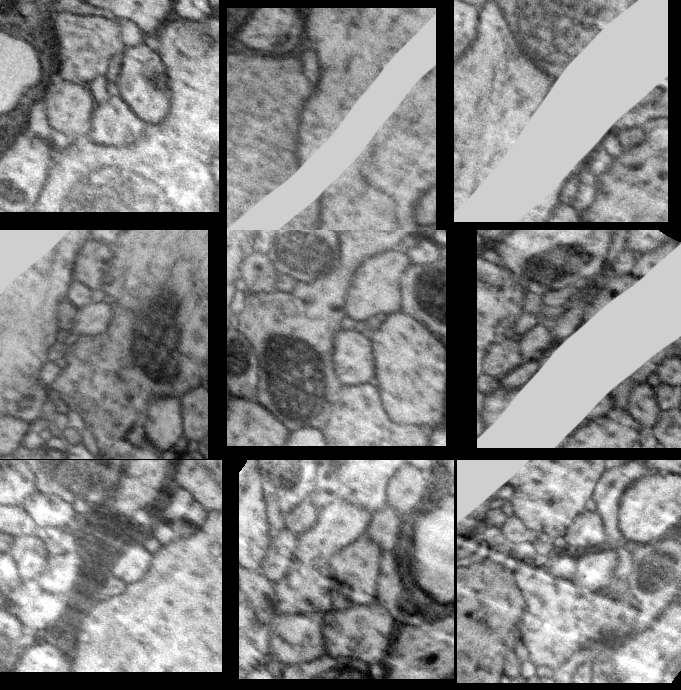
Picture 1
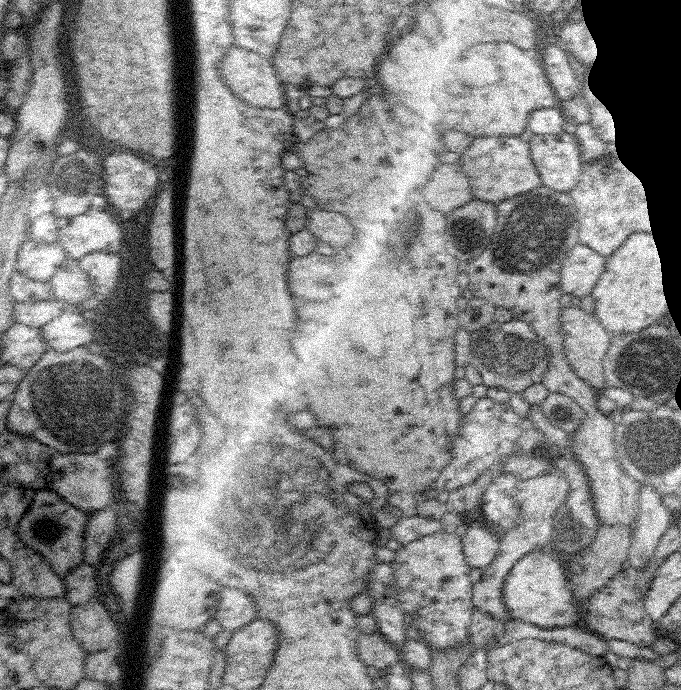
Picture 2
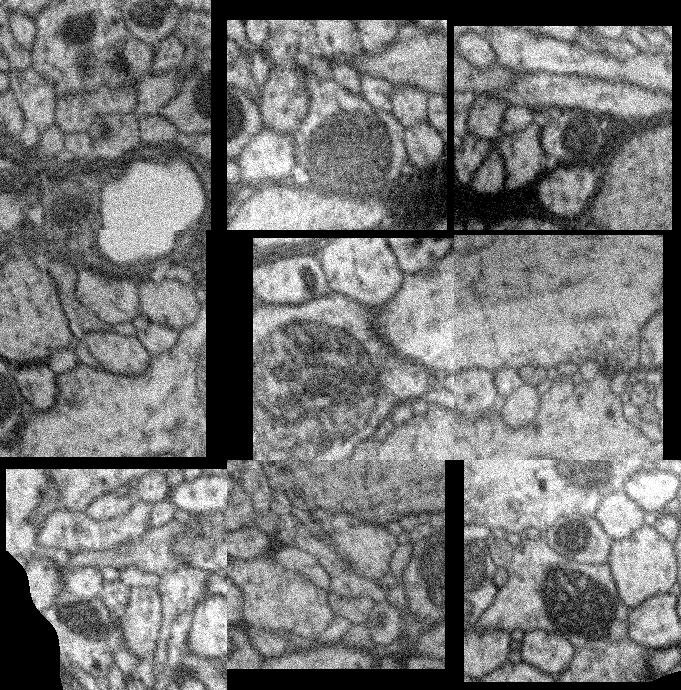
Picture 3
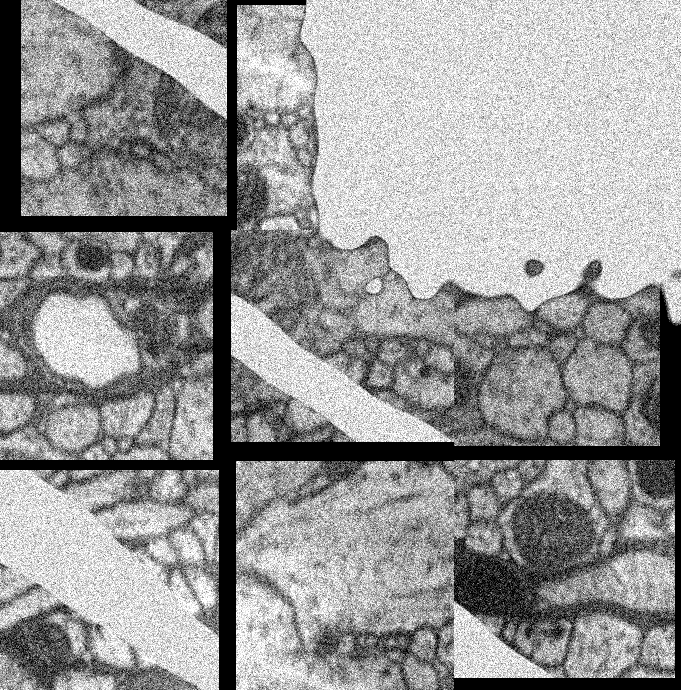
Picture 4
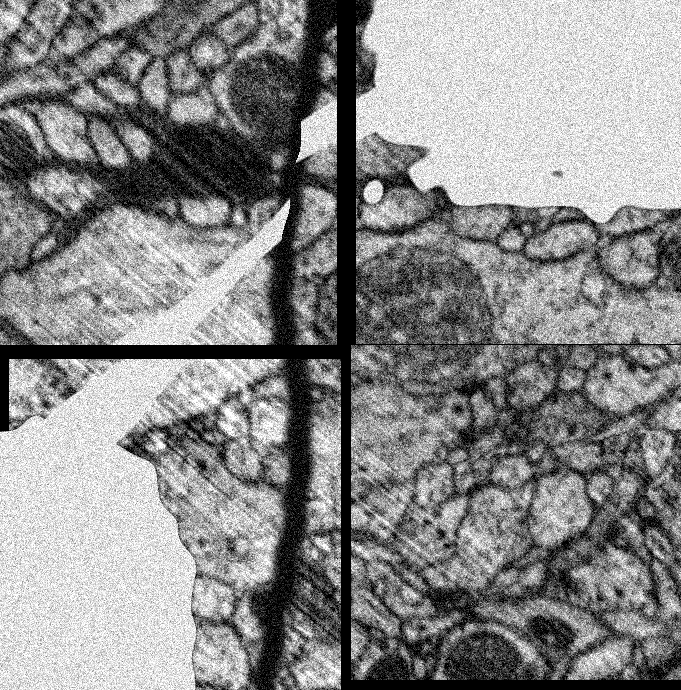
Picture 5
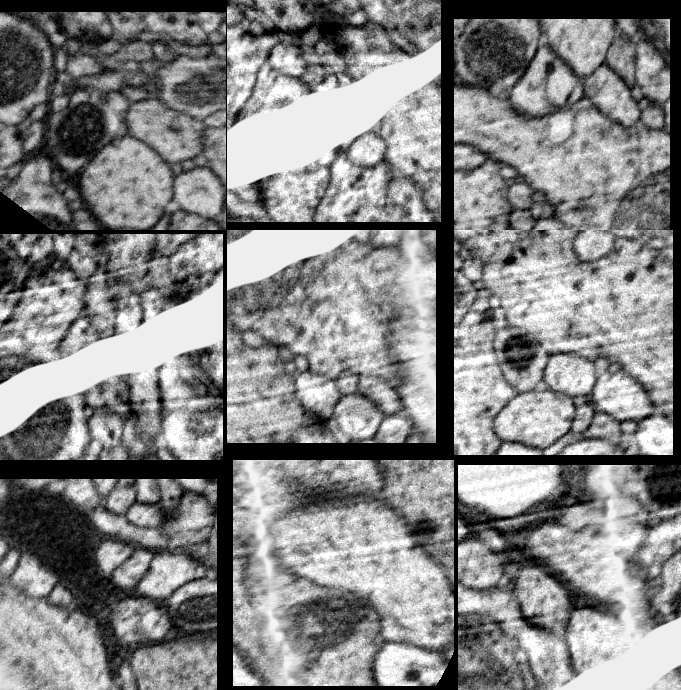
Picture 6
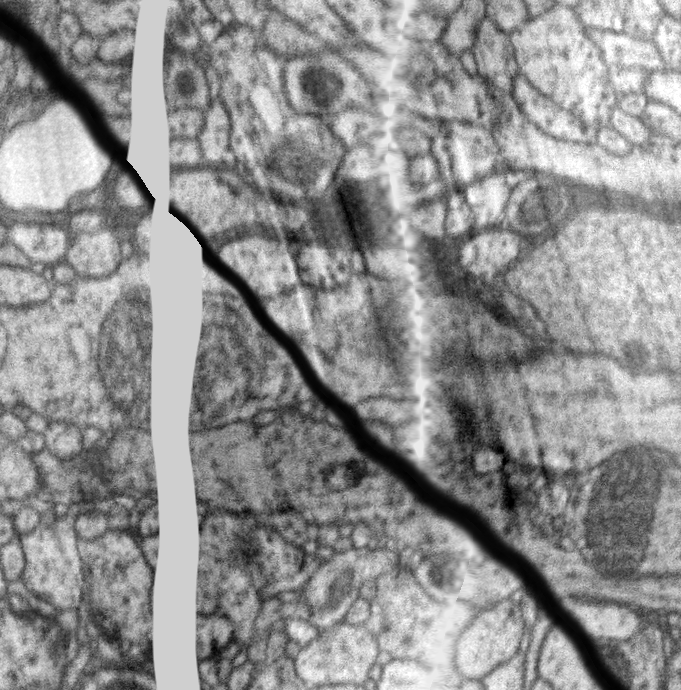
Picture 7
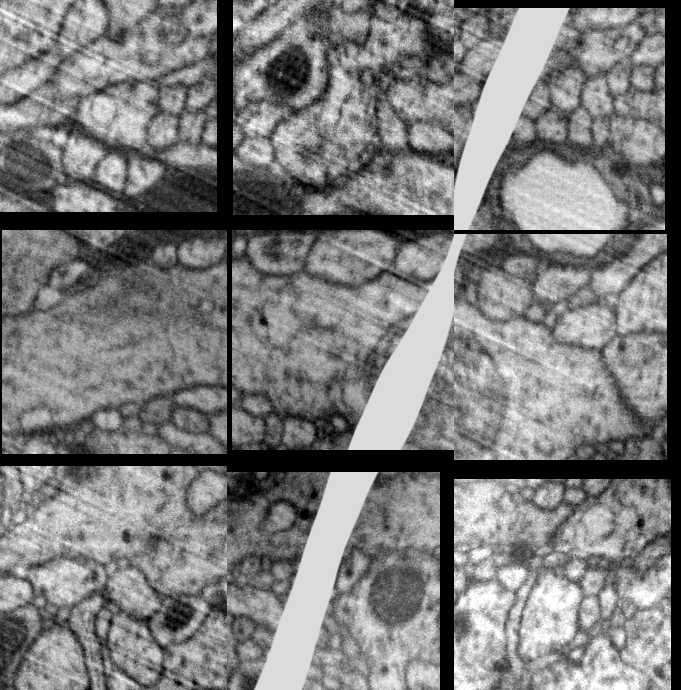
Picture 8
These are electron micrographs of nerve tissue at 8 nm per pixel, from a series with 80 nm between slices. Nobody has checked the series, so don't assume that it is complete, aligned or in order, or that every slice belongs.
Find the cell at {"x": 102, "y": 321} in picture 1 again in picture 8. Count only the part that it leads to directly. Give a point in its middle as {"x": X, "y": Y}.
{"x": 212, "y": 488}

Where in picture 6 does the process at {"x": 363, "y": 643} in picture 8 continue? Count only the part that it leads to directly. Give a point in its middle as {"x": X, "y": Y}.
{"x": 352, "y": 210}

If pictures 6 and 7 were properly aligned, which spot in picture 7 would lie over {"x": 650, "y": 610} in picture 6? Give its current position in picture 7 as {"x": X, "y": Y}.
{"x": 256, "y": 188}

